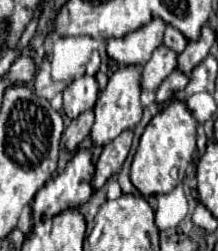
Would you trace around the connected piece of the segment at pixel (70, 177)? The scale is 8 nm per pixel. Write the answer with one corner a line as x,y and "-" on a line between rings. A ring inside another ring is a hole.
78,148
66,168
38,190
32,212
36,216
54,216
66,208
78,208
92,196
94,160
88,148

